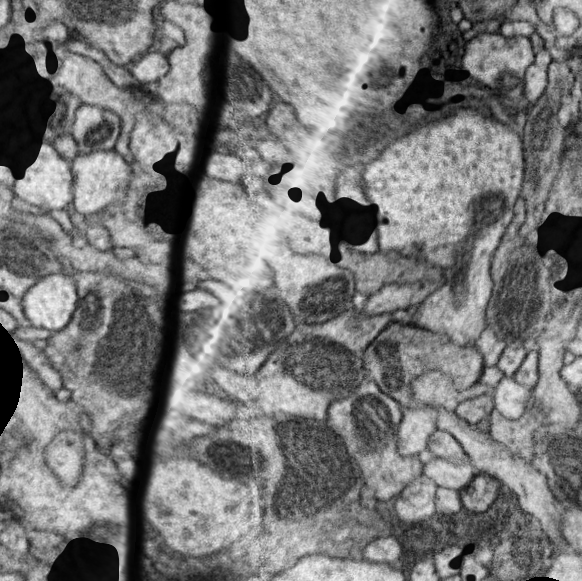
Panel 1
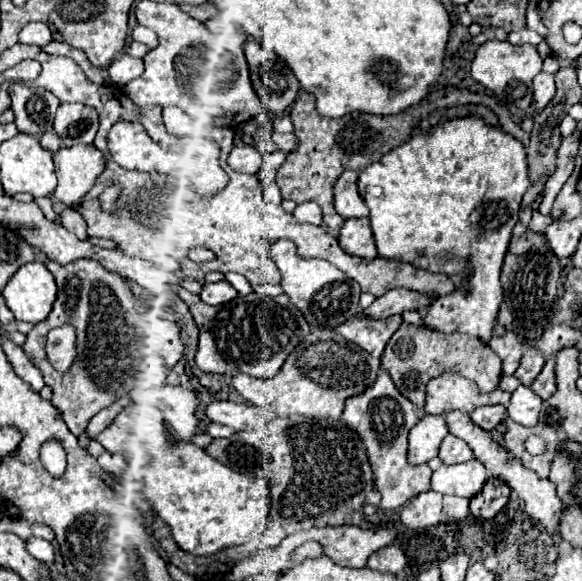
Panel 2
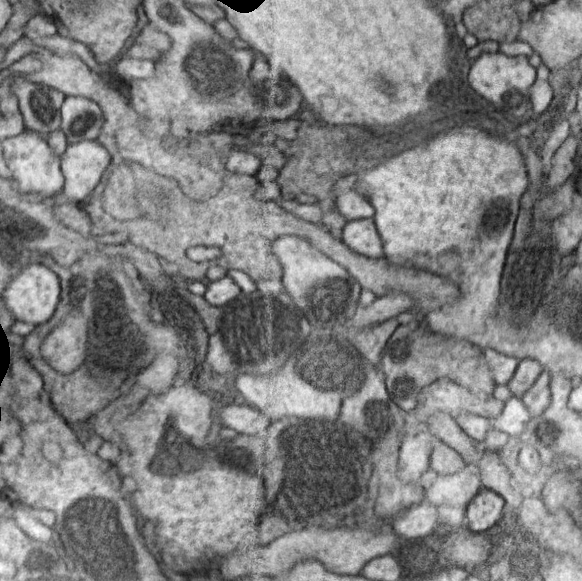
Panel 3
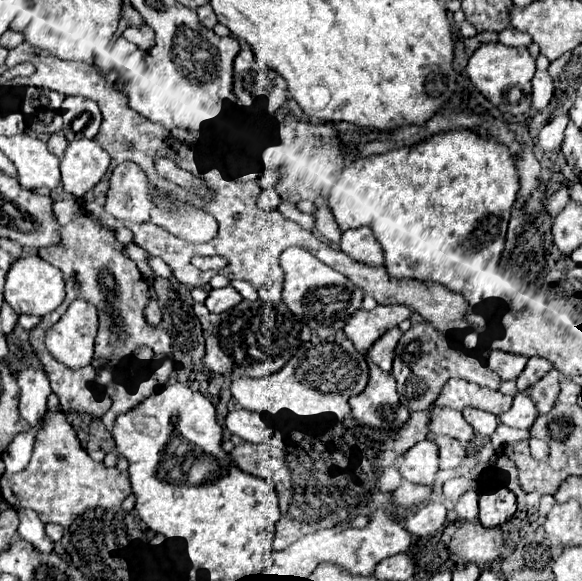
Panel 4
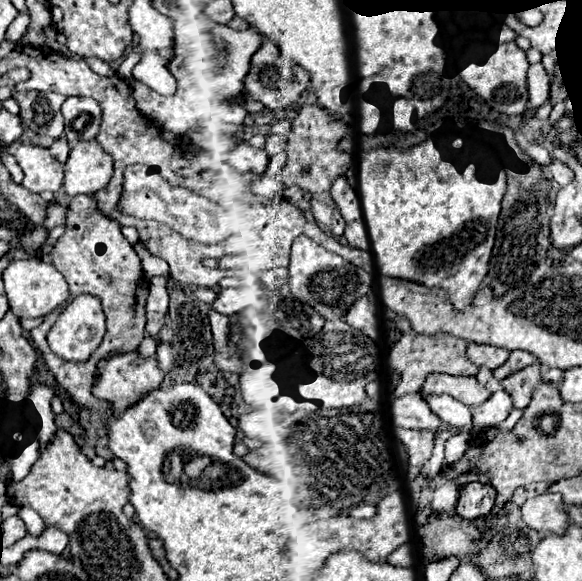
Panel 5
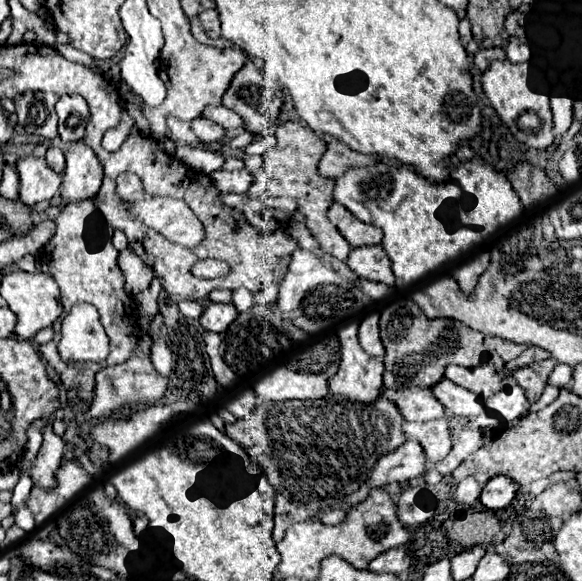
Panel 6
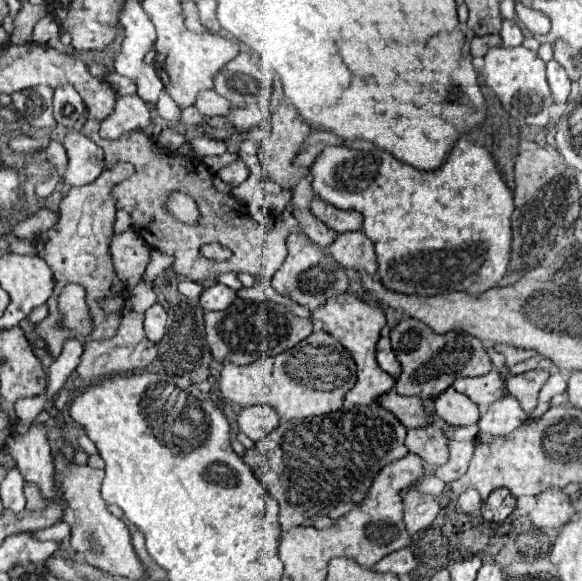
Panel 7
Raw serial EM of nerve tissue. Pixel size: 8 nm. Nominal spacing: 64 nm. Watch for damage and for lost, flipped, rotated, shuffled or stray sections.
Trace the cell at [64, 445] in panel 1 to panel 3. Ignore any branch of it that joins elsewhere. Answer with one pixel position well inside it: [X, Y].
[52, 451]

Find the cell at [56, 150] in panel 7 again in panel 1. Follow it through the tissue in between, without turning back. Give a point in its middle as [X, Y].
[67, 148]

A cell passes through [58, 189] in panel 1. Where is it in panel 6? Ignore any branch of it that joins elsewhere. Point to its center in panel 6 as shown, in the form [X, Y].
[38, 180]

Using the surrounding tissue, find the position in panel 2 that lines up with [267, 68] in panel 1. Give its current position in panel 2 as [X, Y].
[298, 59]

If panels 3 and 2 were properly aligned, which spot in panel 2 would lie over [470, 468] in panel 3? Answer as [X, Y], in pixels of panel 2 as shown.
[477, 456]

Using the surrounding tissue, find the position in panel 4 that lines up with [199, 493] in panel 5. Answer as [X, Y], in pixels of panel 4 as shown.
[195, 491]

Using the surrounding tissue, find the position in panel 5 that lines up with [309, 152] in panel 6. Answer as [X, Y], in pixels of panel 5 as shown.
[319, 133]

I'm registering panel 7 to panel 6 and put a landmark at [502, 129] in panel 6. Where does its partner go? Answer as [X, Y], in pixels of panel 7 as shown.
[497, 108]

